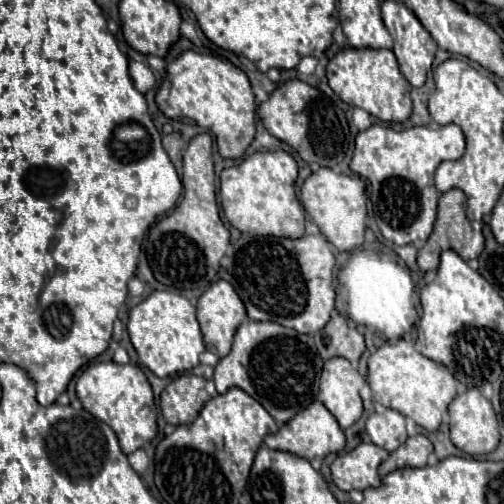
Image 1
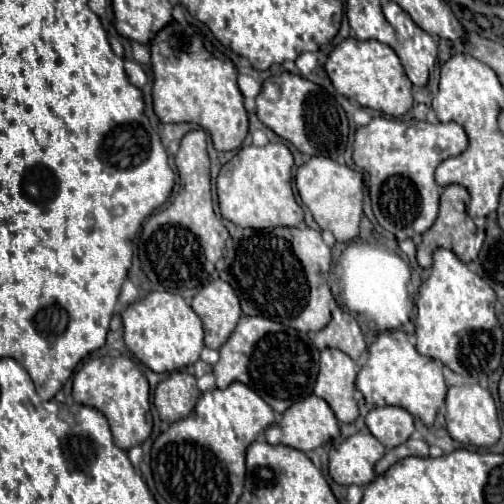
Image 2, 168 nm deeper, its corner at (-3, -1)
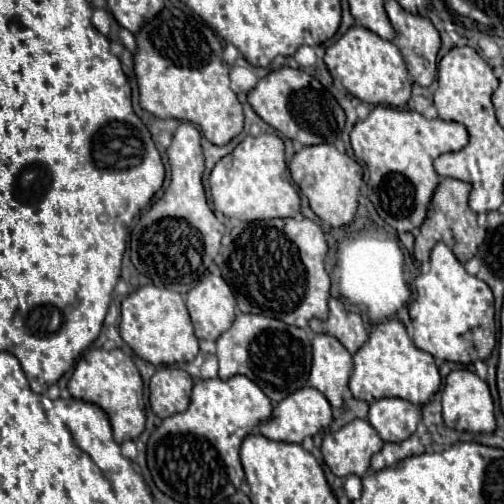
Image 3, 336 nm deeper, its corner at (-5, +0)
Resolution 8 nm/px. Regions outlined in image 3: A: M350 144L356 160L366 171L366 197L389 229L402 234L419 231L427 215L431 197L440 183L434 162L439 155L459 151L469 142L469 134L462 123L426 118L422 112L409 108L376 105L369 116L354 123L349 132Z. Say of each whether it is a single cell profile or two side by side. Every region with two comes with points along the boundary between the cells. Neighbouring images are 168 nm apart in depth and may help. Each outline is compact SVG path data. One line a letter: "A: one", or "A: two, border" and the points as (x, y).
A: one

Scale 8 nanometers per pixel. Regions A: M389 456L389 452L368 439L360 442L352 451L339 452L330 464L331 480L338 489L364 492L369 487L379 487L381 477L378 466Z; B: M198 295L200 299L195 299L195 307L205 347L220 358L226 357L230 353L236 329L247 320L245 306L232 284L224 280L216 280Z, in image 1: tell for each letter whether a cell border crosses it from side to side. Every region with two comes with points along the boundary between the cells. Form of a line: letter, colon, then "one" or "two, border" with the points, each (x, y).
A: one
B: one

